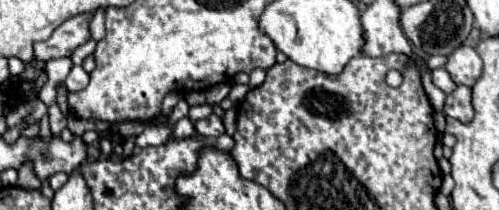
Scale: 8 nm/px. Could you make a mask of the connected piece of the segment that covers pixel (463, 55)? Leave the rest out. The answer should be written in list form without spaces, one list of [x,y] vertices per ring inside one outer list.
[[[461,45],[449,55],[445,69],[457,85],[461,83],[461,85],[471,87],[479,79],[483,63],[481,63],[481,57],[477,55],[477,51],[473,47]]]

